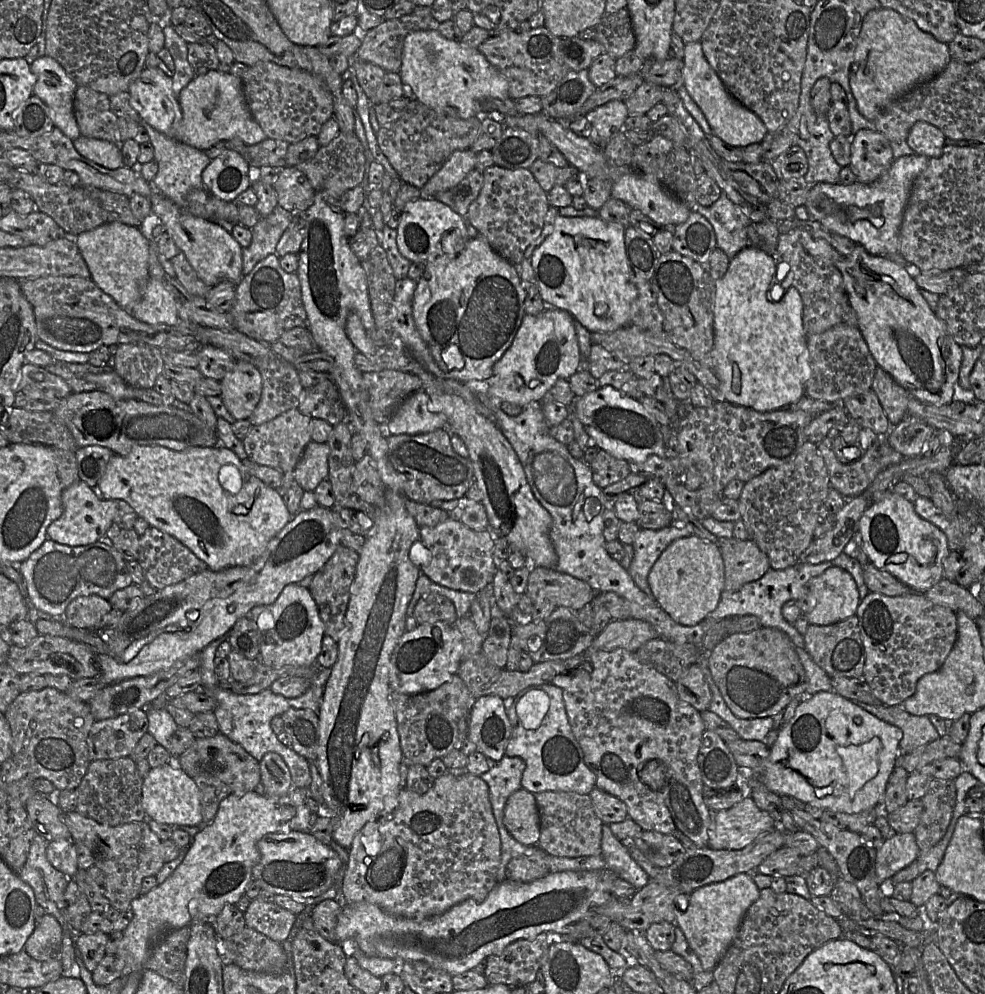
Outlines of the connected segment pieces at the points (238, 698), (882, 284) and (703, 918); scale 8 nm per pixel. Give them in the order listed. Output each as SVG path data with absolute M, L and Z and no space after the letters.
M230 631L212 641L201 651L201 663L198 668L202 677L201 686L205 688L205 693L217 702L214 714L219 725L219 732L241 745L258 761L268 752L279 754L289 768L293 787L308 789L312 780L311 762L291 747L281 743L271 728L271 720L290 709L288 698L273 693L269 688L257 694L235 694L219 681L215 673L216 651L222 642L228 640L229 636Z
M857 244L854 250L849 255L842 255L837 262L837 267L843 276L844 286L847 292L850 307L856 314L857 326L862 333L868 348L875 359L877 365L888 372L892 378L901 385L912 398L915 398L923 403L934 406L943 406L953 402L954 386L959 380L959 371L962 364L963 353L961 346L958 345L948 333L944 323L932 311L926 300L920 293L920 288L916 284L913 274L911 274L911 266L898 264L886 256L872 255L860 244Z
M741 873L727 880L705 885L689 894L687 906L685 909L678 910L675 907L676 920L675 925L683 931L687 941L699 957L703 968L707 971L713 971L728 947L733 942L741 921L748 908L759 898L760 889L752 879L752 874Z

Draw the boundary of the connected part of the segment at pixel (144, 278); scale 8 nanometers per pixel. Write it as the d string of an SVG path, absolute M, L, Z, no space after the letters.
M107 222L74 238L93 282L124 310L130 312L141 299L150 275L148 272L149 240L139 227L121 222Z

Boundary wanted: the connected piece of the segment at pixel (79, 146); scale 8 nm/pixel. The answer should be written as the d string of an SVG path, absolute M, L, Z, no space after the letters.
M80 135L73 140L73 146L83 157L105 168L124 166L120 147L113 142Z

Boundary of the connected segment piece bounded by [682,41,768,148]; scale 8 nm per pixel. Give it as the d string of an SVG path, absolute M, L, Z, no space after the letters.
M700 41L685 44L683 63L684 86L703 112L714 134L724 142L742 148L753 143L761 143L768 133L764 123L728 93L723 82L705 58Z

